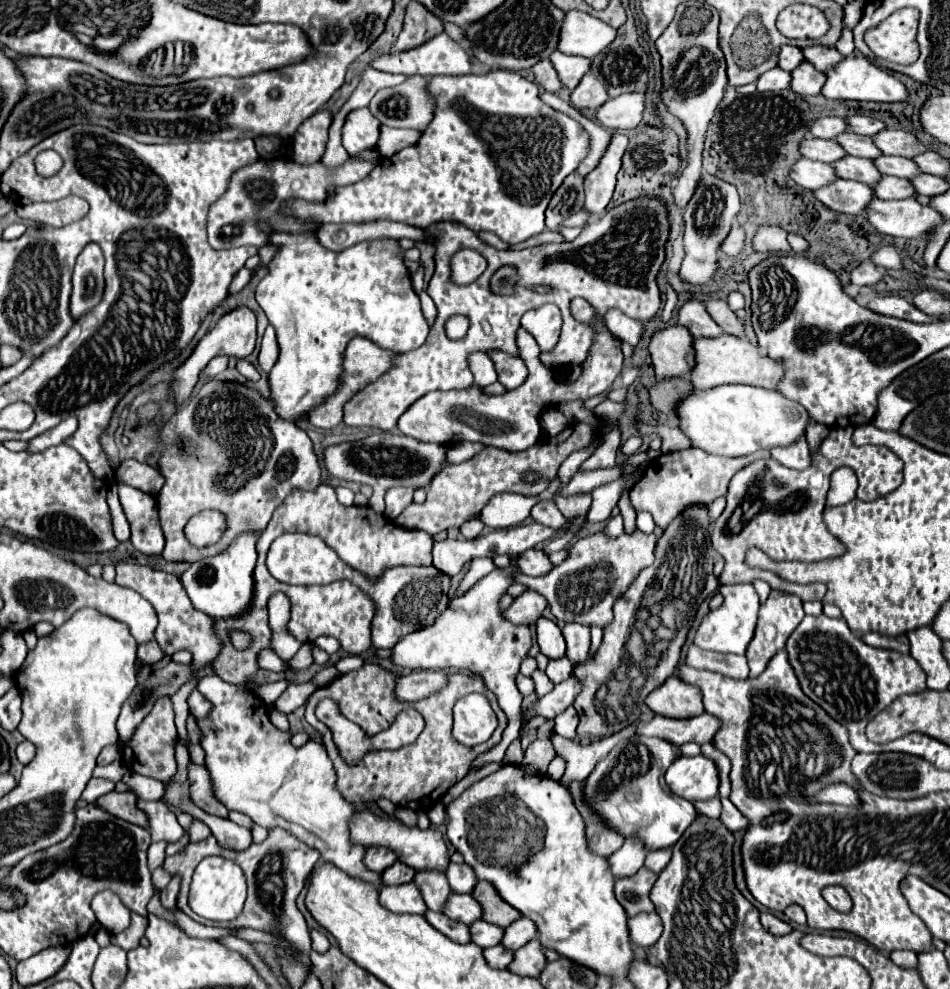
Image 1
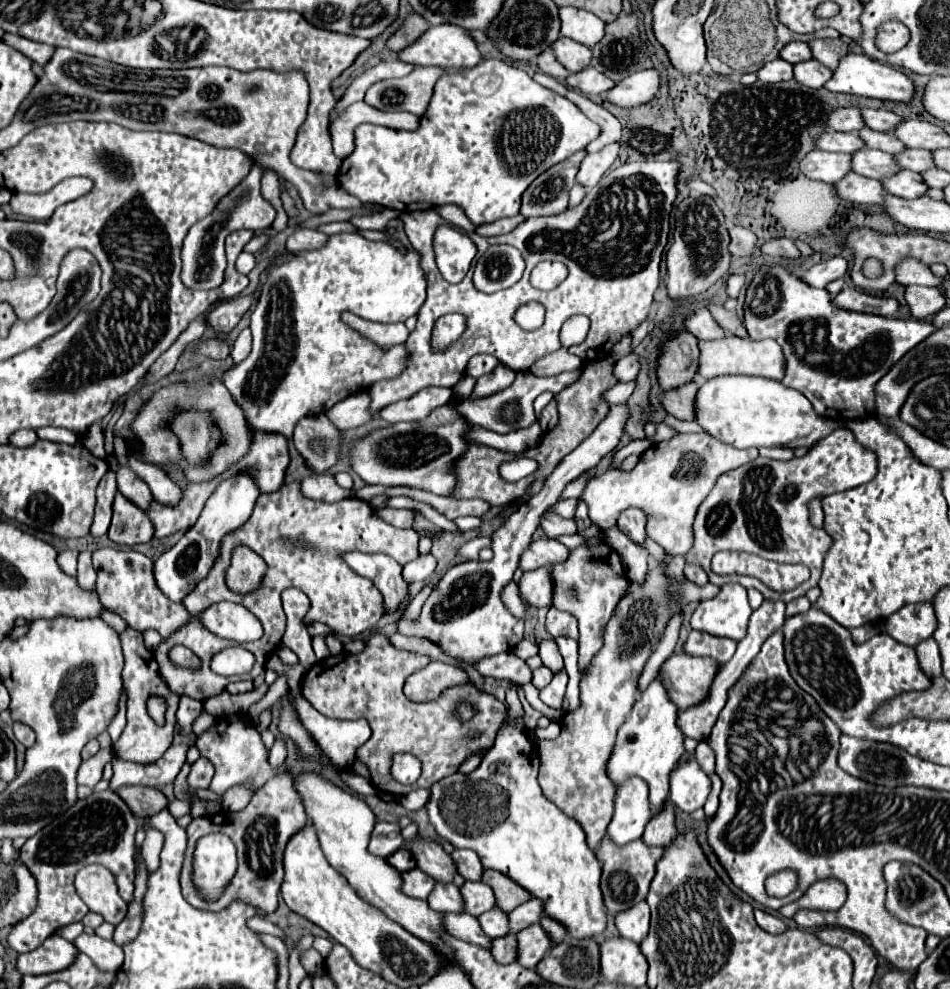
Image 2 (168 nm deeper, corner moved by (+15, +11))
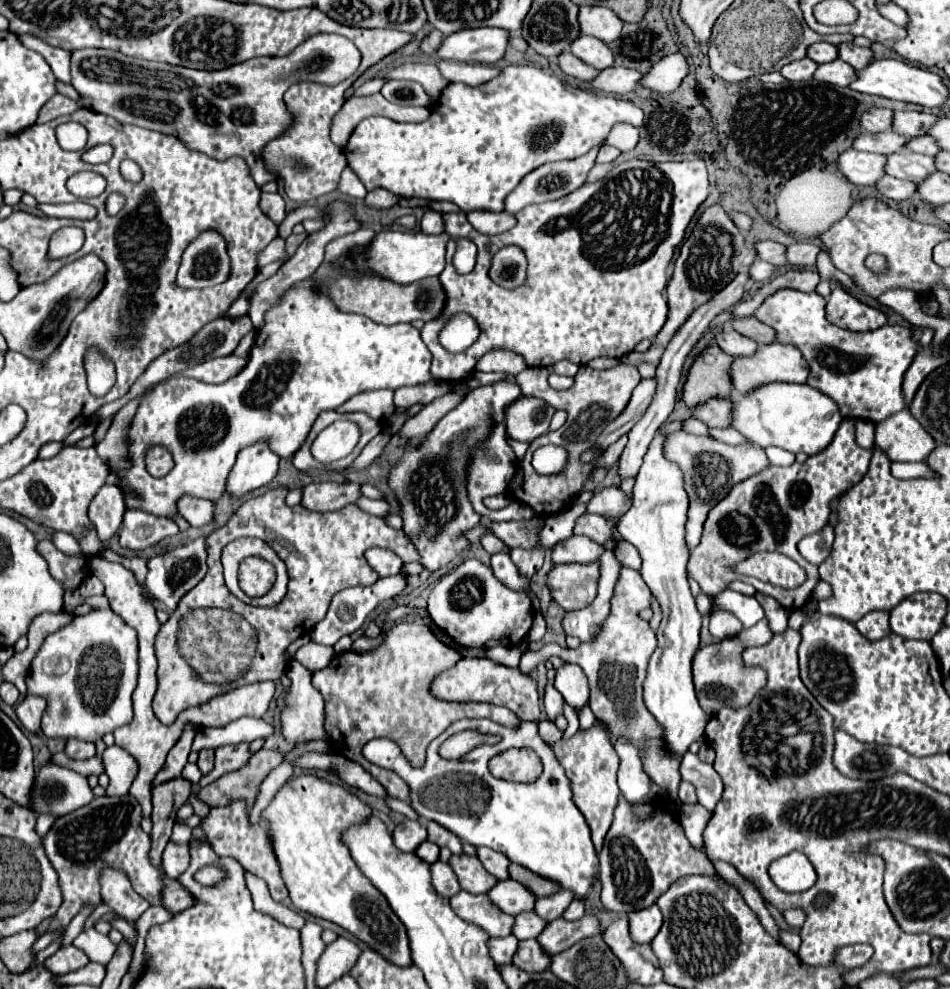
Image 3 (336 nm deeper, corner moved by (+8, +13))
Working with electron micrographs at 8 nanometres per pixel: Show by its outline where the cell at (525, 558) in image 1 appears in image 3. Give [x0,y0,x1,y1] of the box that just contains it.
[552,535,606,565]

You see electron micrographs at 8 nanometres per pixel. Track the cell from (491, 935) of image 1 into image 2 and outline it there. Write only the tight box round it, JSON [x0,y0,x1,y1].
[477,909,509,939]

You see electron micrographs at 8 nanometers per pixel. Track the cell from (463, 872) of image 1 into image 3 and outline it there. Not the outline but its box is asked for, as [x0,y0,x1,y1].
[478,847,510,881]

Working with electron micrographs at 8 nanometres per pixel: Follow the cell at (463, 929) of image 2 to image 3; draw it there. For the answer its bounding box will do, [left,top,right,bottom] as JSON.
[488,935,518,965]

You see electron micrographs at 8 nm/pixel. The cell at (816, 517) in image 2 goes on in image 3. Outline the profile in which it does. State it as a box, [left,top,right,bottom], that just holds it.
[798,525,834,565]

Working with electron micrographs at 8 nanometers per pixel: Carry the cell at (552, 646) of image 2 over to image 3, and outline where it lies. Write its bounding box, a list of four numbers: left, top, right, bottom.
[554,663,590,713]

